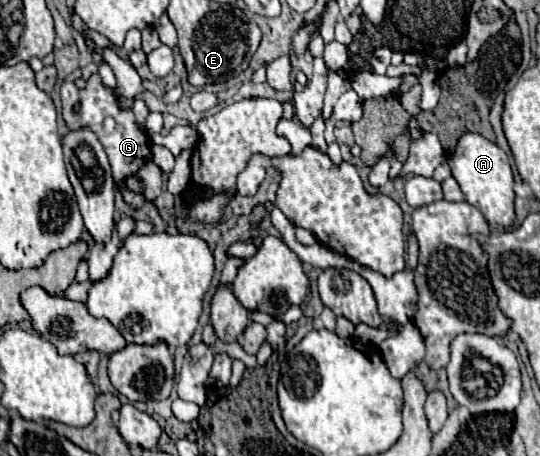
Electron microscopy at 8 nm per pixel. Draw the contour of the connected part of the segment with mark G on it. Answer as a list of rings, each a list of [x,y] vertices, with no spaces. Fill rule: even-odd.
[[[98,73],[90,75],[90,79],[86,81],[86,87],[82,91],[76,89],[76,85],[72,81],[64,81],[62,87],[60,87],[60,95],[62,95],[62,113],[64,113],[64,121],[66,121],[66,127],[72,131],[72,129],[92,129],[96,133],[96,137],[100,139],[108,159],[110,159],[110,165],[112,165],[112,177],[116,181],[116,187],[120,189],[124,201],[132,207],[132,209],[140,209],[146,205],[146,197],[142,193],[136,193],[136,191],[130,191],[126,187],[126,179],[136,175],[136,171],[146,163],[150,161],[150,137],[148,133],[136,123],[136,117],[132,113],[132,109],[124,109],[120,107],[118,103],[118,97],[114,93],[112,87],[106,87],[100,79]],[[74,103],[80,103],[80,115],[74,115],[72,113],[72,105]]]

